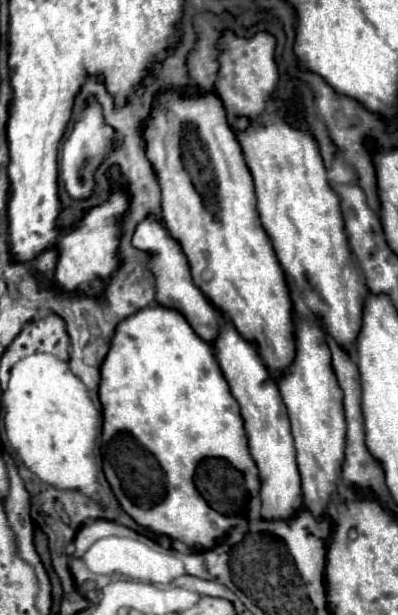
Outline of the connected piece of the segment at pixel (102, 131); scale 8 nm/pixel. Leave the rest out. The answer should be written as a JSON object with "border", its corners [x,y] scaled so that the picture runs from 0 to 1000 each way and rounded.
{"border":[[[226,167],[216,174],[216,180],[201,187],[201,193],[186,200],[186,210],[176,216],[176,223],[161,233],[156,242],[156,262],[151,262],[151,278],[156,278],[156,291],[166,301],[166,311],[186,320],[186,324],[211,324],[226,317],[231,311],[231,281],[246,272],[246,265],[261,259],[261,252],[281,242],[286,236],[286,213],[261,200],[256,190],[256,174],[246,167]]]}

